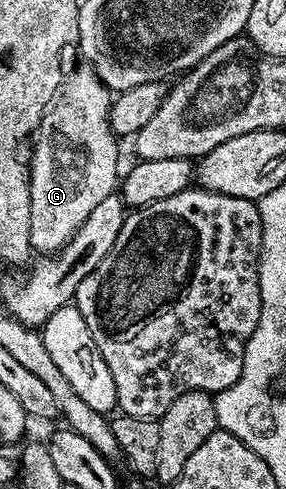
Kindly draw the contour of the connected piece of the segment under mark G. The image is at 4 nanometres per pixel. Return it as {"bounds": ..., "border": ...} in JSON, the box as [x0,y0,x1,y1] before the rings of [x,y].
{"bounds":[31,65,119,252],"border":[[[90,65],[68,77],[55,98],[41,116],[39,127],[33,135],[31,147],[31,249],[39,252],[59,252],[86,222],[86,217],[97,204],[116,189],[119,170],[119,146],[117,136],[111,131],[112,91],[108,83],[95,75]]]}

